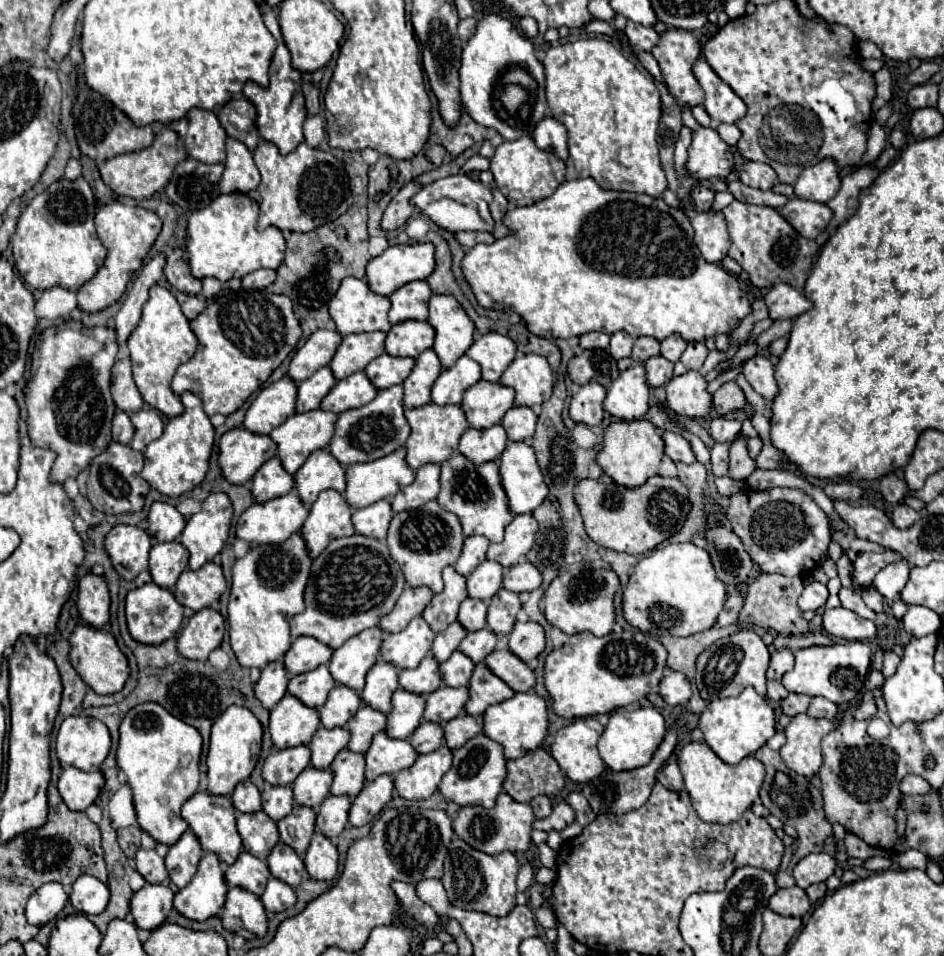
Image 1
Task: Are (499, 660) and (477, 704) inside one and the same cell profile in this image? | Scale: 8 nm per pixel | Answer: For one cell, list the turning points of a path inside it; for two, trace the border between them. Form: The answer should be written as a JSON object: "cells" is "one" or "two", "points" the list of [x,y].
{"cells":"two","points":[[483,663],[494,671],[499,678],[502,678],[503,682],[506,682],[507,686],[510,686],[511,690],[514,690],[516,693]]}

